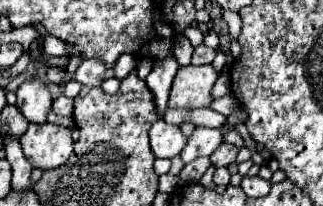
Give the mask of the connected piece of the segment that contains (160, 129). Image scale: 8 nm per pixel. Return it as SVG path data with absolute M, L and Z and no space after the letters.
M159 118L151 126L149 138L151 138L151 150L153 150L153 154L157 158L173 158L173 156L179 156L181 150L185 148L185 144L187 144L187 138L179 130L179 126L167 124L163 118Z

